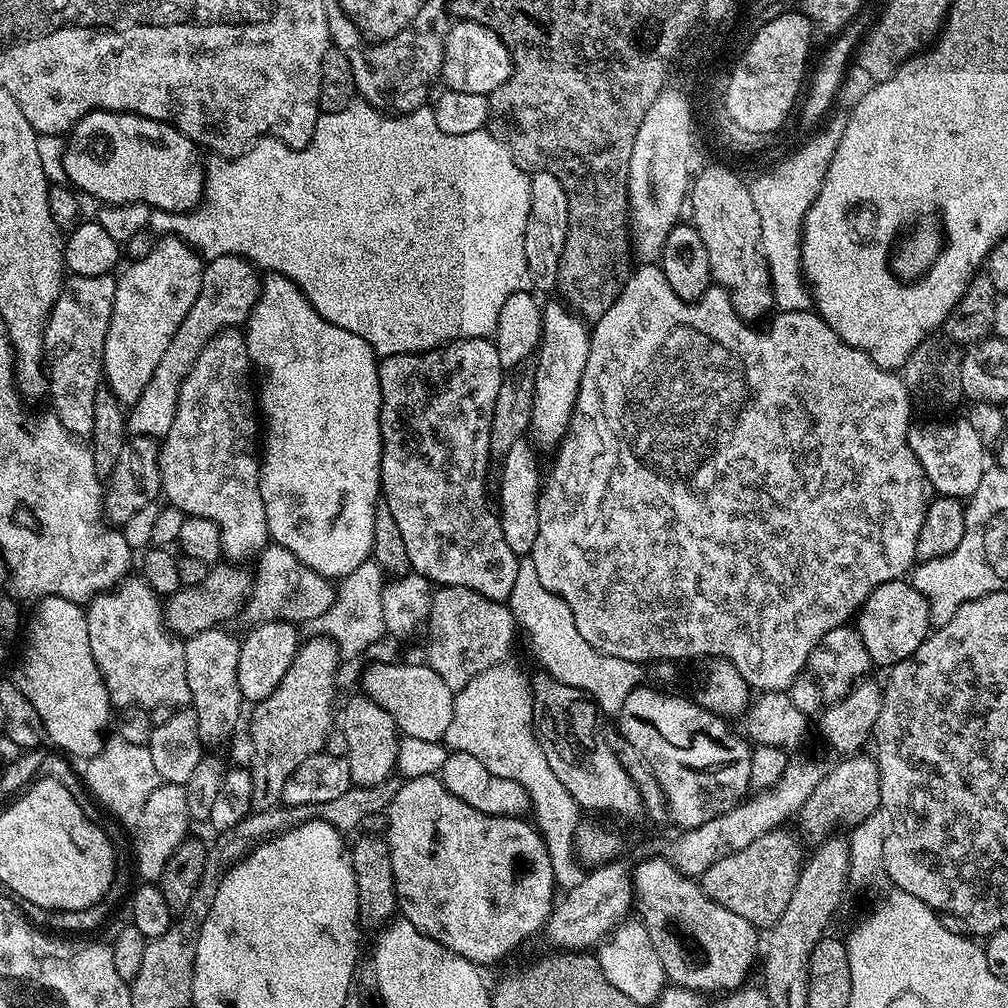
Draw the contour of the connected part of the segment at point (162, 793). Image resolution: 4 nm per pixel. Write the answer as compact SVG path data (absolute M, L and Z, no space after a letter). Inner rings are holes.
M161 783L149 796L146 798L144 804L139 807L138 815L134 821L134 828L136 828L136 837L131 837L131 851L136 852L136 862L134 860L134 868L138 873L140 871L139 879L144 882L159 881L162 870L166 870L166 862L170 862L170 854L174 854L174 850L179 846L183 840L189 835L188 832L188 802L190 803L190 796L181 785Z

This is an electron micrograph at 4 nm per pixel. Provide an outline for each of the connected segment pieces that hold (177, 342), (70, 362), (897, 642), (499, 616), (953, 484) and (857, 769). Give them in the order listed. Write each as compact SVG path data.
M219 256L205 263L202 286L198 290L198 298L194 298L194 306L190 306L186 318L182 318L182 326L178 326L170 338L170 346L166 346L166 354L162 354L158 370L154 370L150 382L146 382L142 398L138 398L138 402L127 409L126 428L131 435L153 438L167 436L170 426L174 426L180 387L194 366L198 354L219 332L229 326L243 325L247 321L252 307L260 297L261 283L261 273L243 256Z
M112 274L106 276L69 275L65 279L54 306L48 312L48 320L44 323L44 358L49 397L96 396L97 390L102 387L106 330L110 326L110 314L114 310L116 282L117 277Z
M904 578L882 582L866 598L854 620L854 627L876 666L891 666L910 658L930 634L931 626L928 600Z
M440 586L432 593L432 605L426 621L428 630L428 656L426 662L453 690L459 690L478 674L503 665L512 648L512 639L518 636L518 620L507 603L491 600L474 590L466 590L462 586Z
M966 418L960 420L915 421L908 428L907 441L915 457L922 464L935 493L941 496L966 500L977 490L982 474L986 470L984 452L986 446Z
M859 752L843 757L834 768L830 769L821 777L821 780L814 788L810 797L800 807L796 815L797 831L801 839L810 846L815 846L821 841L833 835L839 828L856 827L865 821L870 814L879 811L881 802L880 775L875 757L866 756L866 753Z

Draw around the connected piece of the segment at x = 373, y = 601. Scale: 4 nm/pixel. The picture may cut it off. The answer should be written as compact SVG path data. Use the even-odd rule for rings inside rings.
M369 558L358 566L349 576L343 577L335 585L336 597L324 614L317 617L314 627L321 637L334 641L340 649L341 657L356 656L376 644L386 636L382 618L382 592L386 583L386 573L380 569L378 562Z

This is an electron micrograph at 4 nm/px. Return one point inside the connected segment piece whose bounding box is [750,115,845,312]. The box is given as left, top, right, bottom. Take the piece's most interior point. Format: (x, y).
(783, 195)

